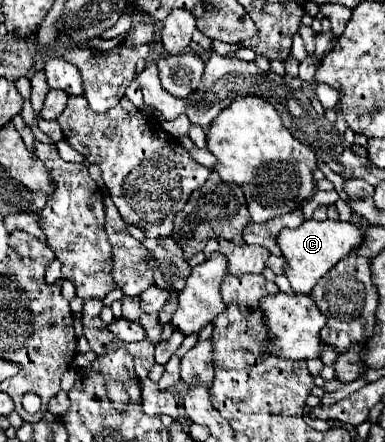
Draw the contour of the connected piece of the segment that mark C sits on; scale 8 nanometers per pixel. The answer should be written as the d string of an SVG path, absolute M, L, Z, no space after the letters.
M308 219L296 229L282 229L278 233L278 245L282 249L282 257L286 259L284 275L288 277L294 293L310 293L320 277L324 277L342 257L350 255L362 243L362 231L352 223L342 221L316 221Z

